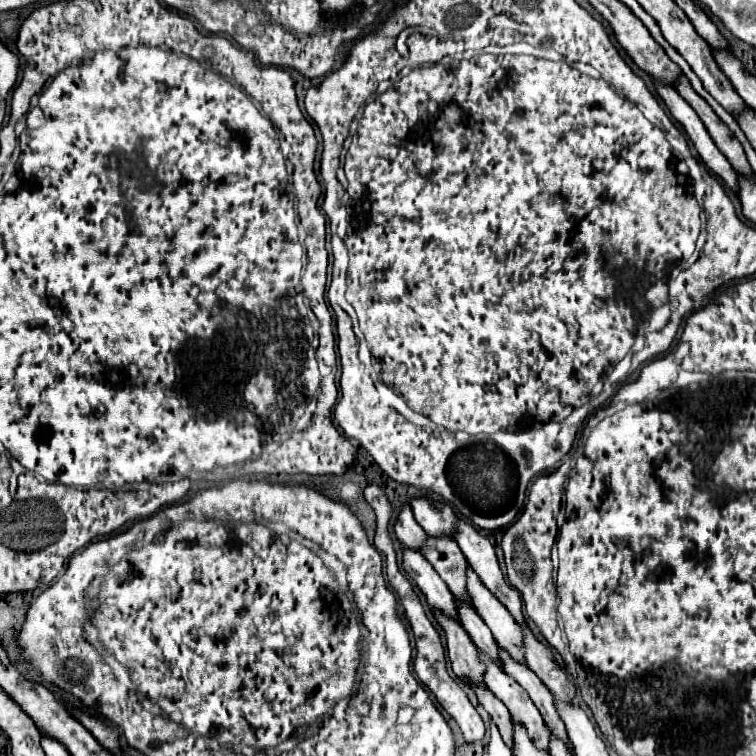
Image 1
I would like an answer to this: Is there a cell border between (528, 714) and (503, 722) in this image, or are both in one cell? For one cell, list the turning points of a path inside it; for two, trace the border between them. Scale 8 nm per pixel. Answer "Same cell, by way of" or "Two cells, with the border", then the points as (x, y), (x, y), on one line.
Two cells, with the border (486, 687), (499, 700), (502, 700), (502, 703), (505, 704), (507, 710), (511, 713), (514, 723)

